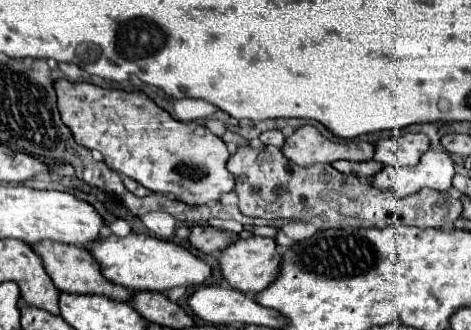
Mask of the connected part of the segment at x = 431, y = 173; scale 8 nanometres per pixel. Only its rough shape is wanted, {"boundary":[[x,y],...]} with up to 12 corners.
{"boundary":[[428,150],[416,166],[384,166],[372,184],[398,198],[422,188],[446,192],[454,162]]}

